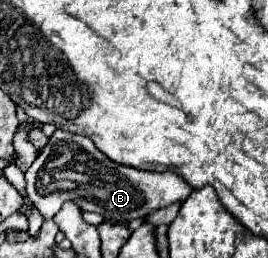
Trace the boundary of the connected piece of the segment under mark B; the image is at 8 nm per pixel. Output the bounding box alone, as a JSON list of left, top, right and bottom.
[26,129,192,225]

